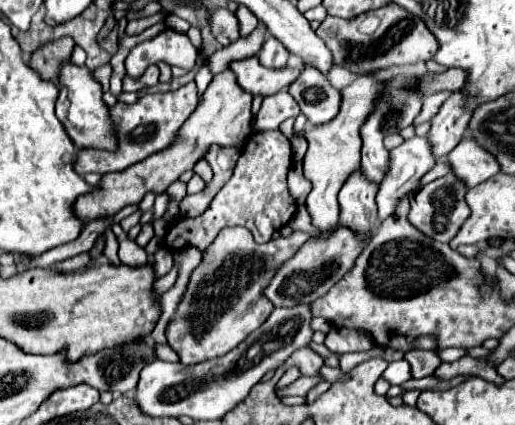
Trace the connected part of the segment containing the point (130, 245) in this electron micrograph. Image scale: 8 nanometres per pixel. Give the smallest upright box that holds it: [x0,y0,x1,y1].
[111,223,148,267]

